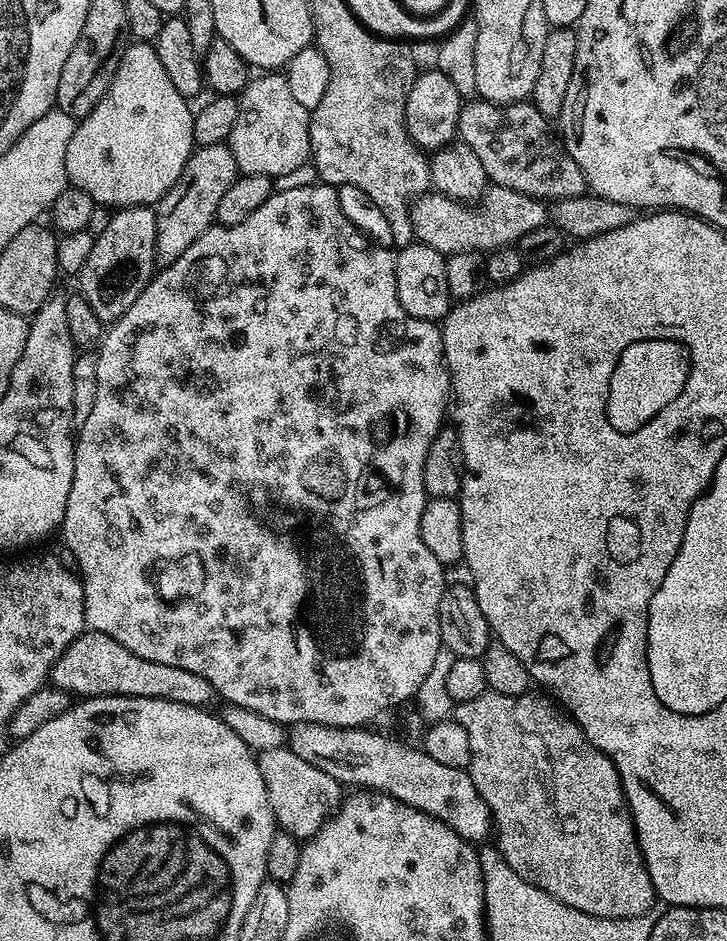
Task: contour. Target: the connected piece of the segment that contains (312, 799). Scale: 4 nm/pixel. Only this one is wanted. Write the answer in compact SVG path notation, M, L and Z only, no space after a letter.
M291 747L259 753L258 770L262 770L262 782L266 782L270 810L274 810L277 825L301 842L310 839L342 803L342 785L318 770L318 766L310 766L306 758L298 758Z

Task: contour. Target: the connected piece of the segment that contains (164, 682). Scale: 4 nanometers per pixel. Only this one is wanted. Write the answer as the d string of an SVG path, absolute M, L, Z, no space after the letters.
M84 631L60 655L52 667L51 683L76 698L89 696L137 696L138 698L162 698L170 702L182 702L186 706L208 708L217 692L199 674L190 674L178 666L165 666L162 662L150 662L150 658L138 658L134 650L126 650L122 642L114 642L101 632Z

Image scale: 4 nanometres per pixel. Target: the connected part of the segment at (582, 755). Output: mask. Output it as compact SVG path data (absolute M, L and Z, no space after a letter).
M489 690L470 702L455 705L454 708L454 719L460 723L462 730L466 730L466 738L470 738L470 762L466 771L474 782L478 794L482 794L486 806L492 811L492 823L496 831L495 836L497 835L495 843L498 845L500 855L514 870L514 874L526 878L526 882L530 882L534 887L546 890L546 894L558 898L558 902L566 906L574 906L574 910L582 910L582 914L594 914L598 918L607 920L629 920L635 916L646 915L657 903L658 897L650 882L650 874L646 870L640 847L636 841L636 829L632 826L632 813L629 812L628 803L624 800L624 787L614 762L606 753L593 746L586 738L586 734L576 725L575 720L561 711L547 695L532 695L507 696Z

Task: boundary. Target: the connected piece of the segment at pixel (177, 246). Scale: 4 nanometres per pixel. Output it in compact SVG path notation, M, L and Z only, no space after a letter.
M227 143L202 145L193 151L182 174L178 174L178 182L174 182L160 203L155 205L156 258L161 265L167 266L182 258L193 242L217 223L218 202L222 202L222 194L230 190L237 175L234 154Z

